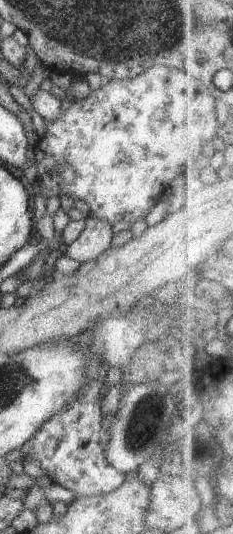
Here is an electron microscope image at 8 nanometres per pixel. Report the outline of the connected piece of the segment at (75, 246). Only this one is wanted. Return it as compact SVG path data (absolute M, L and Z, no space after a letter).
M88 213L85 216L85 227L79 237L65 247L63 257L68 256L81 264L96 259L103 251L110 248L112 224L109 221L98 219Z

